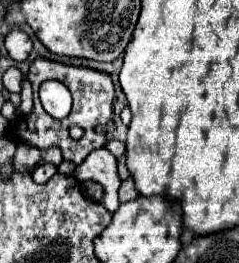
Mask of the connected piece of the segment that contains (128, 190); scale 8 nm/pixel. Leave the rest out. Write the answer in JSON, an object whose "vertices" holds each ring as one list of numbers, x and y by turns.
{"vertices":[[129,177,129,179,125,179,123,183,121,183,121,187,119,187,119,201,123,203,123,201,131,201,131,199,135,199,139,195,139,191,135,189,135,181]]}

